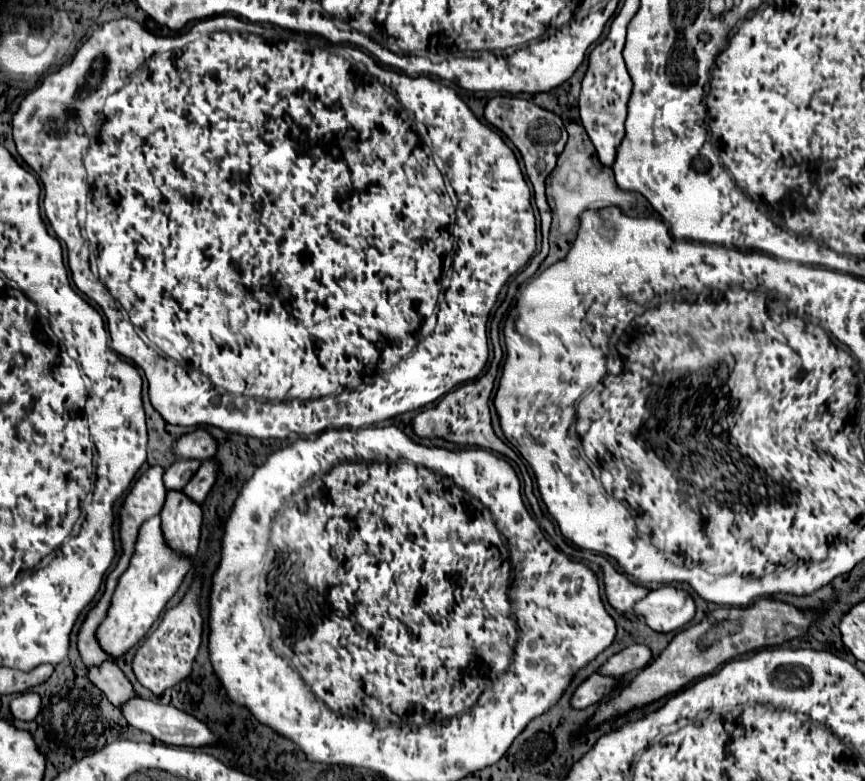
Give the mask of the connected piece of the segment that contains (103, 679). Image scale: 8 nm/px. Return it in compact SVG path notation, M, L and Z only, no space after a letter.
M103 662L103 666L89 668L89 678L97 688L105 692L109 702L117 708L121 708L125 702L137 696L133 684L127 680L127 676L115 662Z

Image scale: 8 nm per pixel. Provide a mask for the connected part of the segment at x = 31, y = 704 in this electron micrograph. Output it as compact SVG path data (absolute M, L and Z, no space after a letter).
M25 692L11 700L11 714L19 720L33 720L41 712L41 696L37 692Z

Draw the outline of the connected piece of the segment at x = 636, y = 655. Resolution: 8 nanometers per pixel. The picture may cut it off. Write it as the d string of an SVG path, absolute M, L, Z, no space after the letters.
M633 644L633 646L627 646L625 650L621 650L619 654L615 654L613 658L609 658L599 668L599 672L611 674L611 676L625 676L625 674L633 674L633 672L643 670L651 660L653 660L653 652L649 646Z

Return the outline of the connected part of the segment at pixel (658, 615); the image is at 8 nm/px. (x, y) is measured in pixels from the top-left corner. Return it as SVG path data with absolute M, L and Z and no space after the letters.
M665 584L639 600L635 604L635 614L643 616L645 624L657 632L673 632L693 620L695 600L685 590Z

